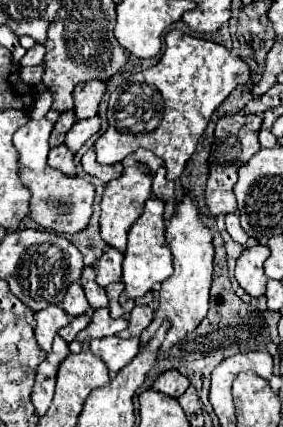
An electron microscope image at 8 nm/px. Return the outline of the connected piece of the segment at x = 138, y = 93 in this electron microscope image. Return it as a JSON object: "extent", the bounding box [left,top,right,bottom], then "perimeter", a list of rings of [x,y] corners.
{"extent":[94,30,250,180],"perimeter":[[[170,30],[164,40],[166,50],[158,64],[132,74],[110,94],[108,130],[96,140],[94,150],[100,164],[114,164],[142,146],[164,160],[168,180],[178,180],[212,112],[238,84],[248,82],[250,68],[242,58],[232,56],[228,48],[212,40],[194,38],[180,30]]]}

